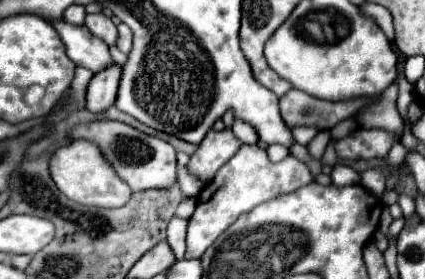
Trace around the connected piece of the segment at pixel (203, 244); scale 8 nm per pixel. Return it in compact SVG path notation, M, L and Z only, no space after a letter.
M241 145L241 149L217 171L211 183L199 193L199 205L189 219L186 236L186 259L199 259L203 251L229 227L237 221L241 213L251 211L259 203L275 199L281 193L291 193L313 181L311 169L307 163L299 161L293 155L287 155L283 161L269 161L265 149L259 145Z

